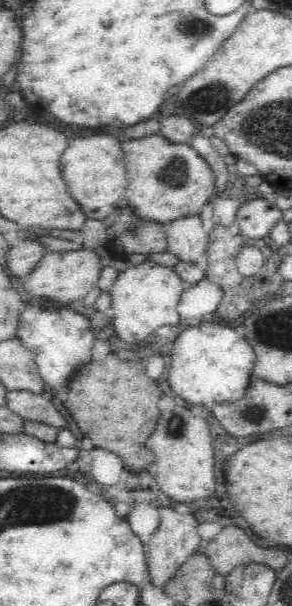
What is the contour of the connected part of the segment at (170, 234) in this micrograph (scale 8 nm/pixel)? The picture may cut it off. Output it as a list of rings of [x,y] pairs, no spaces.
[[[200,212],[170,220],[166,223],[167,250],[178,255],[181,261],[203,261],[208,245],[209,232],[204,229]]]

